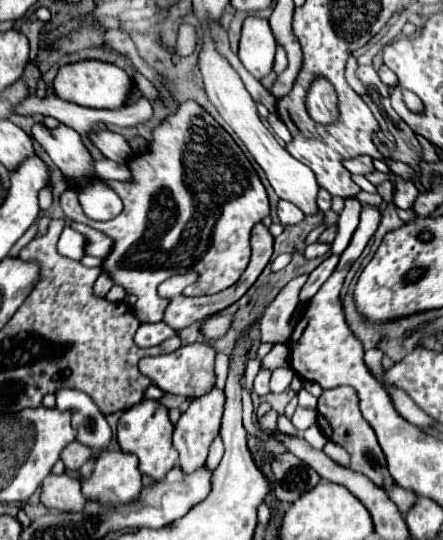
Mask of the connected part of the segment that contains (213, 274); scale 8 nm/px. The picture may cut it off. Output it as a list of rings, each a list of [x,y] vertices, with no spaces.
[[[194,101],[182,103],[174,115],[168,115],[154,129],[154,139],[148,151],[134,155],[128,167],[134,175],[130,183],[106,183],[124,203],[124,209],[118,217],[104,223],[88,219],[78,203],[80,189],[76,187],[68,187],[60,195],[60,207],[68,219],[90,225],[112,239],[110,255],[102,259],[100,271],[106,273],[114,285],[122,285],[126,293],[138,297],[134,315],[140,323],[158,323],[168,303],[166,299],[158,297],[156,289],[168,277],[190,271],[198,273],[196,283],[188,285],[184,295],[212,295],[238,281],[250,259],[250,231],[258,221],[270,215],[268,195],[234,139]]]

